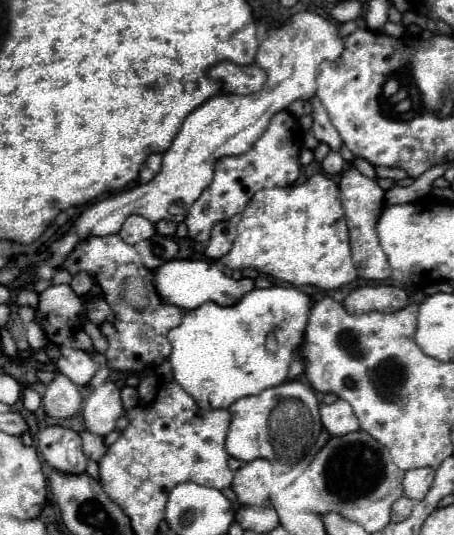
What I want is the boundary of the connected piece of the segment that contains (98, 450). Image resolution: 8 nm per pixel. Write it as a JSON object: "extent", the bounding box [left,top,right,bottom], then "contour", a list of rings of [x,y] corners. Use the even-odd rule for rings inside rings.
{"extent":[81,432,105,460],"contour":[[[81,432],[81,438],[83,438],[83,452],[91,458],[91,460],[99,460],[103,454],[105,454],[105,444],[103,444],[103,438],[101,436],[95,436],[91,432]]]}

